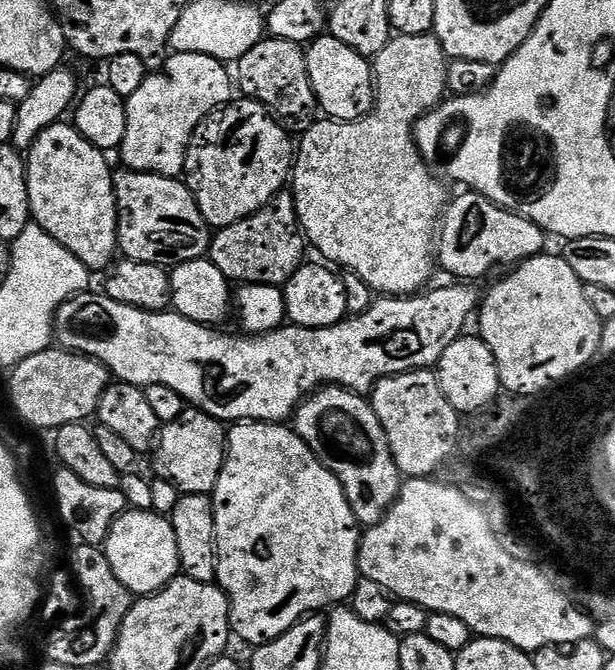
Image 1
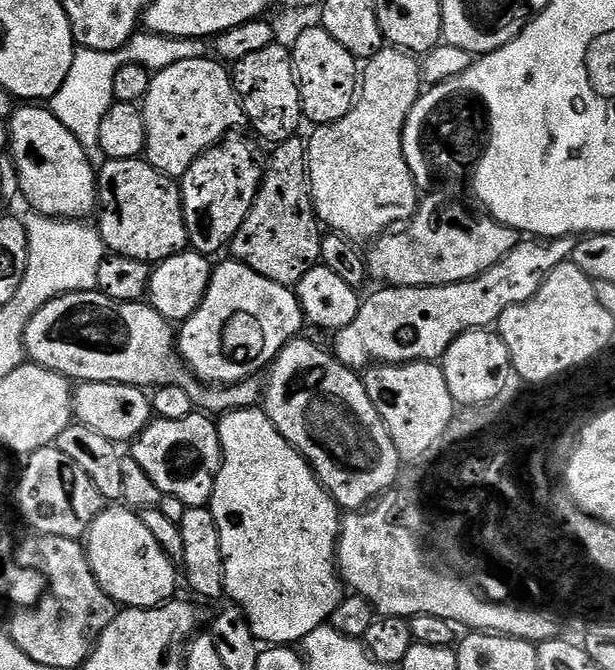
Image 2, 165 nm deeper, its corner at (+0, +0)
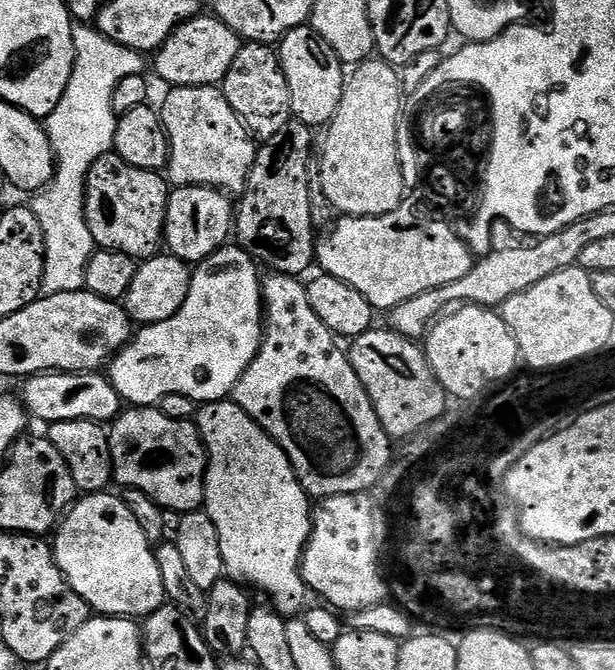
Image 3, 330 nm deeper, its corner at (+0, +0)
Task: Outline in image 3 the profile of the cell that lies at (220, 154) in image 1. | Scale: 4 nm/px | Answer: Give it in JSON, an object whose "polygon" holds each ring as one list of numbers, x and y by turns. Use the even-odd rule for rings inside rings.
{"polygon":[[172,188,164,223,164,244,171,255,189,266,201,264,210,254,229,243,234,232,234,204,219,188]]}

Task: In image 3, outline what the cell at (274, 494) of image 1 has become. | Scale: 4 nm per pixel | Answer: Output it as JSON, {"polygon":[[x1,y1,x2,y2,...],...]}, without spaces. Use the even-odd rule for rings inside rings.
{"polygon":[[231,399,214,400,199,409,194,423,200,429,204,448,208,452,208,472,204,475,204,502,208,517,218,526,218,542,222,542,224,571,232,580,257,588,269,596,271,607,285,618,301,615,310,589,300,573,300,561,312,533,313,501,298,482,290,458]]}

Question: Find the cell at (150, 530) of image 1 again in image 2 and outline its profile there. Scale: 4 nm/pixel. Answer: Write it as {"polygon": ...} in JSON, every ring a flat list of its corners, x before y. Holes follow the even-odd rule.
{"polygon":[[108,506,105,507,102,514,98,514,95,522,88,527,88,535,86,537,86,547,88,549,88,561,90,562,90,570,94,570,94,578,98,578,98,586,102,586,102,590,106,590,109,598,116,601,117,605,124,608,157,608,159,604,166,604,169,600,177,595,176,592,176,576,178,580,178,568,166,553,162,550,162,546,158,546,158,542,154,542,154,534,150,534,150,530,146,530,146,526,142,526,139,515,133,509,127,506]]}

